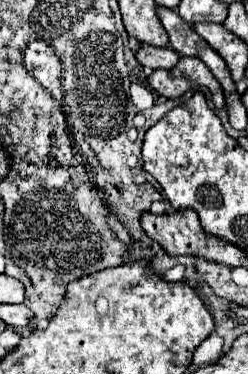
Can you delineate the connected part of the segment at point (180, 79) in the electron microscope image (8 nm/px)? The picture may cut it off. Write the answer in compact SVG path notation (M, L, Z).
M182 56L172 70L154 70L148 76L148 84L166 98L180 98L186 90L204 86L214 94L214 106L224 108L224 94L218 80L210 74L208 66L196 58Z

